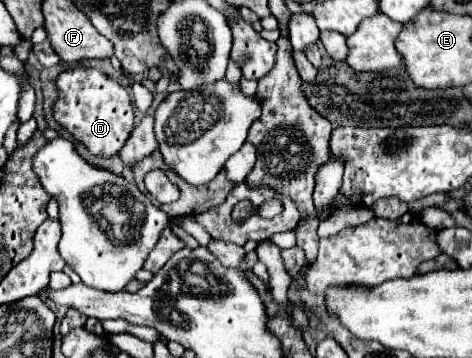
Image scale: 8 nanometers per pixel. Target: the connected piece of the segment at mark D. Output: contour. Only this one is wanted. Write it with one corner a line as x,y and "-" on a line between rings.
75,67
57,75
55,79
57,99
53,103
53,119
67,129
77,141
81,141
91,155
113,157
121,151
123,143
127,143
135,113
129,91
115,79
107,77
99,69

